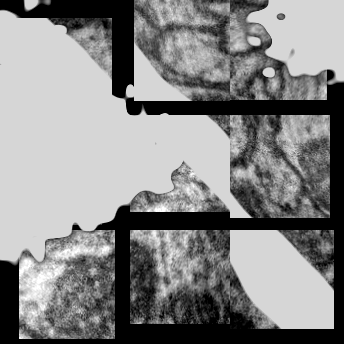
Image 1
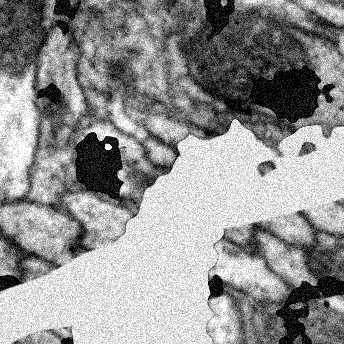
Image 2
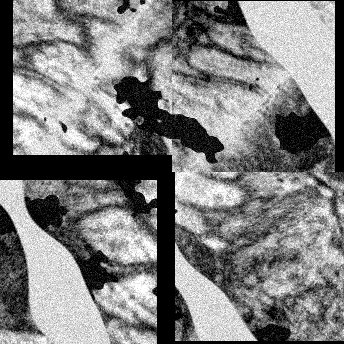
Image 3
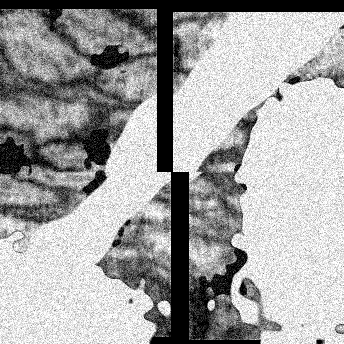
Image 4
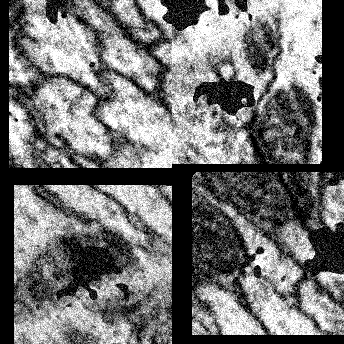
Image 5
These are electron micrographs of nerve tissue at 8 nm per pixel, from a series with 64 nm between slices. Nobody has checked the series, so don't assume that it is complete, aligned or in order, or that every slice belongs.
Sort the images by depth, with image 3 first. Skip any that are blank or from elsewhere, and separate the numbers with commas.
3, 5, 2, 4, 1

